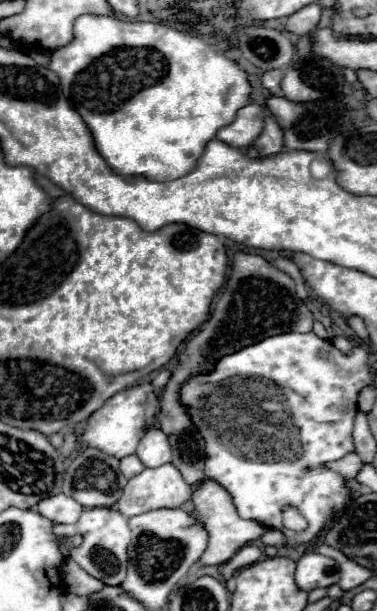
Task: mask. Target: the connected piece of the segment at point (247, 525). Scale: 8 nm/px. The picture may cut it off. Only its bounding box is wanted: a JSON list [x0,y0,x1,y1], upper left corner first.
[192,480,266,566]

